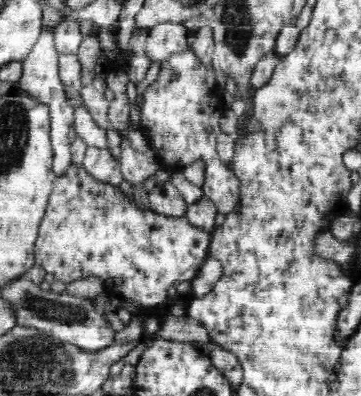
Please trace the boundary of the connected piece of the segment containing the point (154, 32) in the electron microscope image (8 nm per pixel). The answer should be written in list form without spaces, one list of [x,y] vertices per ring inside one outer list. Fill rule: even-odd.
[[[167,20],[159,22],[148,29],[146,52],[153,60],[167,60],[169,56],[178,52],[187,52],[189,42],[187,36],[191,30],[184,22]]]

